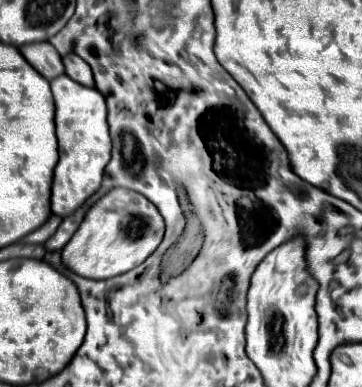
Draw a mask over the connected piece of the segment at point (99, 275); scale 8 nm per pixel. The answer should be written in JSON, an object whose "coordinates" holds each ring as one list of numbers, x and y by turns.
{"coordinates":[[112,188,86,212,82,224,62,248,62,262,82,278,106,280,140,266,158,248,162,238,164,218,156,206,138,192]]}

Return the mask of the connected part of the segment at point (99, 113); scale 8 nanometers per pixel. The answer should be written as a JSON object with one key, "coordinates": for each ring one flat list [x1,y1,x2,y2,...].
{"coordinates":[[66,74,54,78,50,82,50,88,56,104,56,138,60,152,60,160,54,170,50,200,52,214,60,214,62,218,66,218,100,188,104,168,110,160,112,142,106,124,106,102,96,88,86,88,70,80]]}

